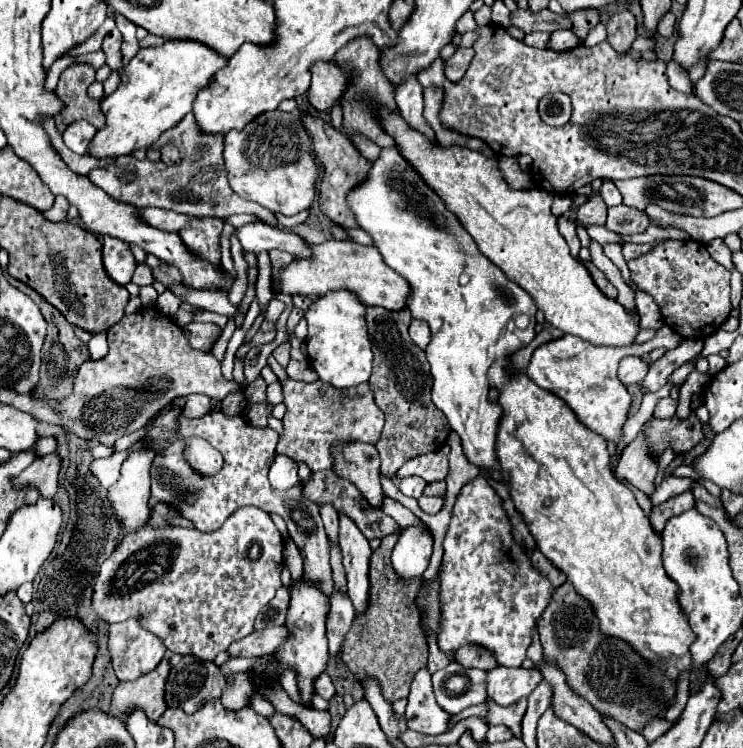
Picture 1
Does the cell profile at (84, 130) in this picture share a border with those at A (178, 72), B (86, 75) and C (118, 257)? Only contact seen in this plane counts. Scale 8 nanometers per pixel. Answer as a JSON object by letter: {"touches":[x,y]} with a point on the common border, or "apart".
{"A":{"touches":[91,142]},"B":{"touches":[81,119]},"C":"apart"}

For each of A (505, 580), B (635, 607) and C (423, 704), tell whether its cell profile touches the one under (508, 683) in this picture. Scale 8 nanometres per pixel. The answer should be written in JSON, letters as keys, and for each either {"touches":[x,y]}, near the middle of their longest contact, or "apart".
{"A":{"touches":[509,666]},"B":"apart","C":"apart"}

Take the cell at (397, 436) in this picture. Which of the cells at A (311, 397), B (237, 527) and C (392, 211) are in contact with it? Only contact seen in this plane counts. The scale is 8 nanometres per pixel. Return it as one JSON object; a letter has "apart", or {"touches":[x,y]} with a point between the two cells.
{"A":{"touches":[379,408]},"B":"apart","C":{"touches":[431,393]}}

